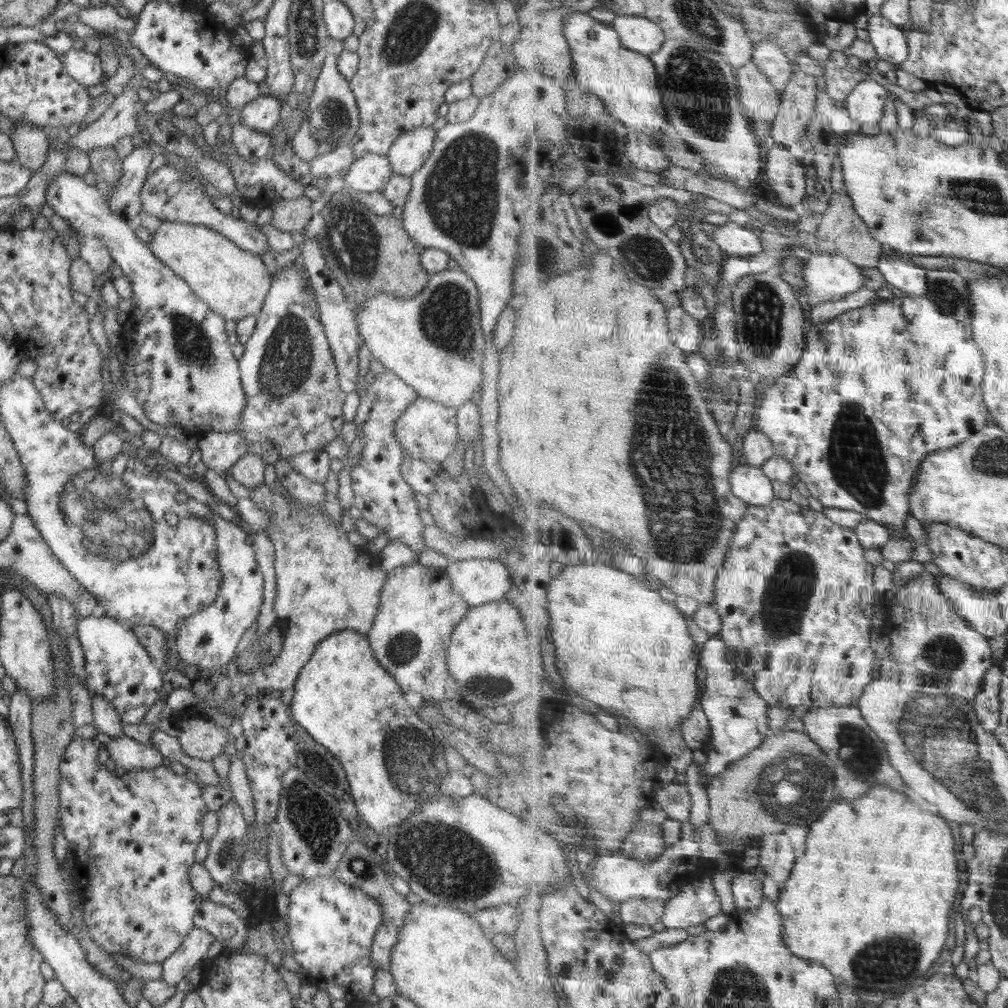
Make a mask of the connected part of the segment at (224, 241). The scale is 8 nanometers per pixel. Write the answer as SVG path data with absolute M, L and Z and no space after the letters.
M163 222L149 242L152 254L172 269L216 314L227 320L260 316L271 275L258 255L242 250L218 231L204 225Z

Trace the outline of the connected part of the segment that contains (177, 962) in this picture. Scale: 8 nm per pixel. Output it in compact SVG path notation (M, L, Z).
M195 926L185 936L182 944L176 952L173 952L166 961L162 962L161 980L168 985L178 985L178 983L190 975L192 968L196 967L198 962L203 961L202 958L206 954L210 943L214 943L215 938L202 928Z

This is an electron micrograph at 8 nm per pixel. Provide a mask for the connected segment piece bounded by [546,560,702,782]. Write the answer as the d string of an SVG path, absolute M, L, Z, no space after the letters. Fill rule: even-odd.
M555 560L553 569L548 574L548 590L547 596L549 599L549 611L552 619L553 628L553 641L558 644L558 670L566 680L566 684L570 688L574 688L580 696L588 698L588 700L594 700L594 702L583 702L585 705L590 705L604 710L609 710L612 713L623 714L629 718L637 728L646 736L650 736L654 740L654 744L658 745L668 756L663 759L668 762L672 767L676 768L678 774L678 781L686 782L688 780L688 770L690 765L695 763L695 750L690 748L685 741L683 735L683 724L685 720L694 712L696 703L698 702L698 696L700 696L700 684L698 684L698 670L700 670L700 663L702 664L702 656L698 654L698 646L696 640L692 638L690 634L690 626L686 622L686 617L682 615L682 612L676 603L665 600L657 590L652 590L648 586L647 581L633 576L632 574L618 570L618 568L612 568L611 565L604 564L602 568L598 566L582 566L582 568L569 568L562 560ZM584 572L594 572L594 576L588 578L588 582L584 580Z

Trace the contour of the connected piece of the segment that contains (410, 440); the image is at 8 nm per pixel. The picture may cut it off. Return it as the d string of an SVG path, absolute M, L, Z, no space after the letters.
M424 397L412 401L404 409L393 430L395 439L403 447L405 454L410 458L430 461L437 466L444 462L454 452L459 436L455 409Z

